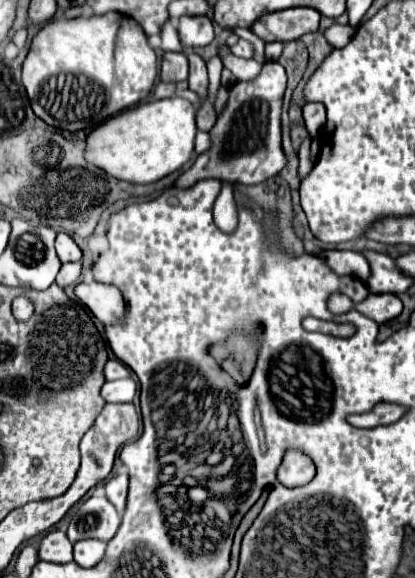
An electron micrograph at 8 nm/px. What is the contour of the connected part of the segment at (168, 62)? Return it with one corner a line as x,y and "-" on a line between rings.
164,53
162,57
162,69
160,69
162,81
186,81
188,79
188,59
184,53

